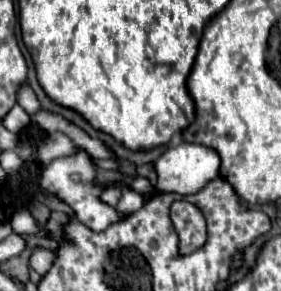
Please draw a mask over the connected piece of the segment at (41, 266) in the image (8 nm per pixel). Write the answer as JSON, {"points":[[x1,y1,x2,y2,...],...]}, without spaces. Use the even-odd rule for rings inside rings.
{"points":[[34,247,32,255,30,255,30,267,32,267,36,273,44,275,44,273,50,269,52,261,54,261,54,253,52,253,52,251,48,251,48,249,44,249,44,247]]}

